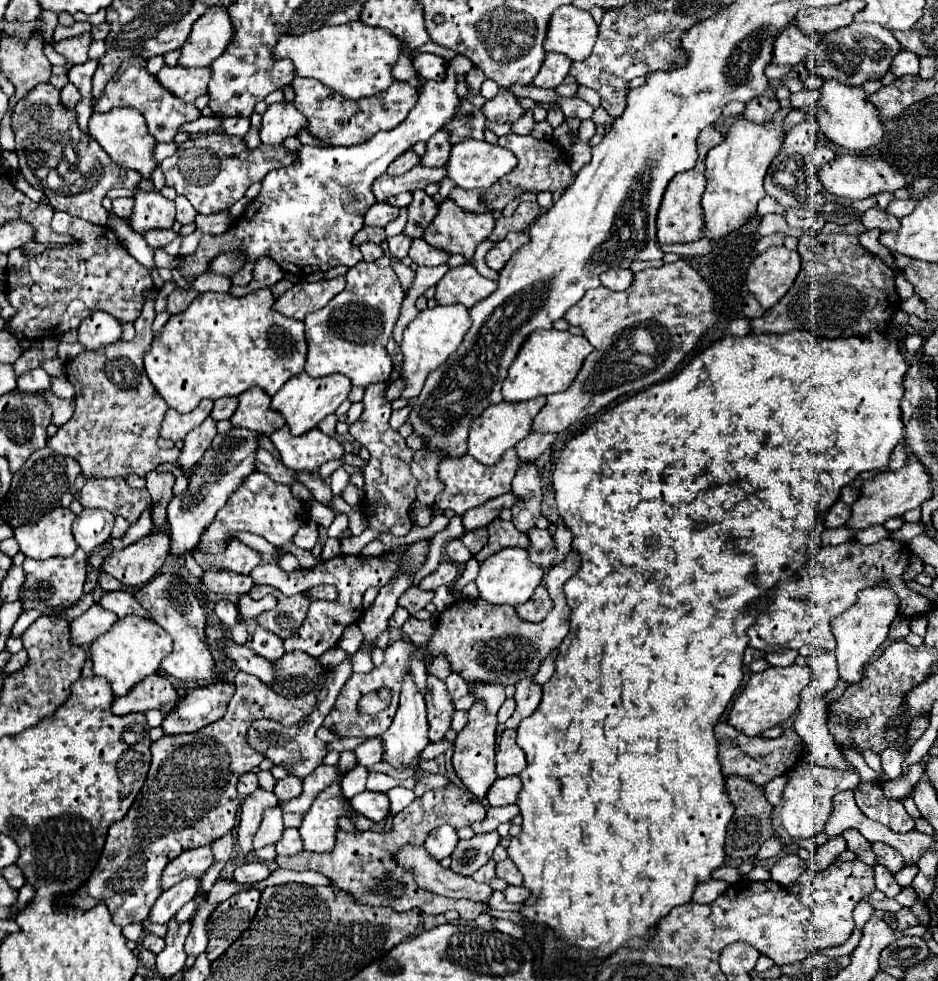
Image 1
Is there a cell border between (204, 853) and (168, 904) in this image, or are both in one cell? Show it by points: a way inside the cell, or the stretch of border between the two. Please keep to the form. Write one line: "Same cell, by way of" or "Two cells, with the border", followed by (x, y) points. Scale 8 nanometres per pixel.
Two cells, with the border (163, 891), (169, 890), (174, 884), (180, 883), (185, 877), (188, 876), (197, 876), (200, 879)

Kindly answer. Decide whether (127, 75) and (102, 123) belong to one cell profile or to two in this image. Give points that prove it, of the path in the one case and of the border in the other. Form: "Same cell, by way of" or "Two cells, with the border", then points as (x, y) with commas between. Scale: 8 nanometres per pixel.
Two cells, with the border (94, 110), (104, 113), (121, 107), (136, 109), (145, 118), (147, 129), (152, 134), (153, 139), (156, 139)

